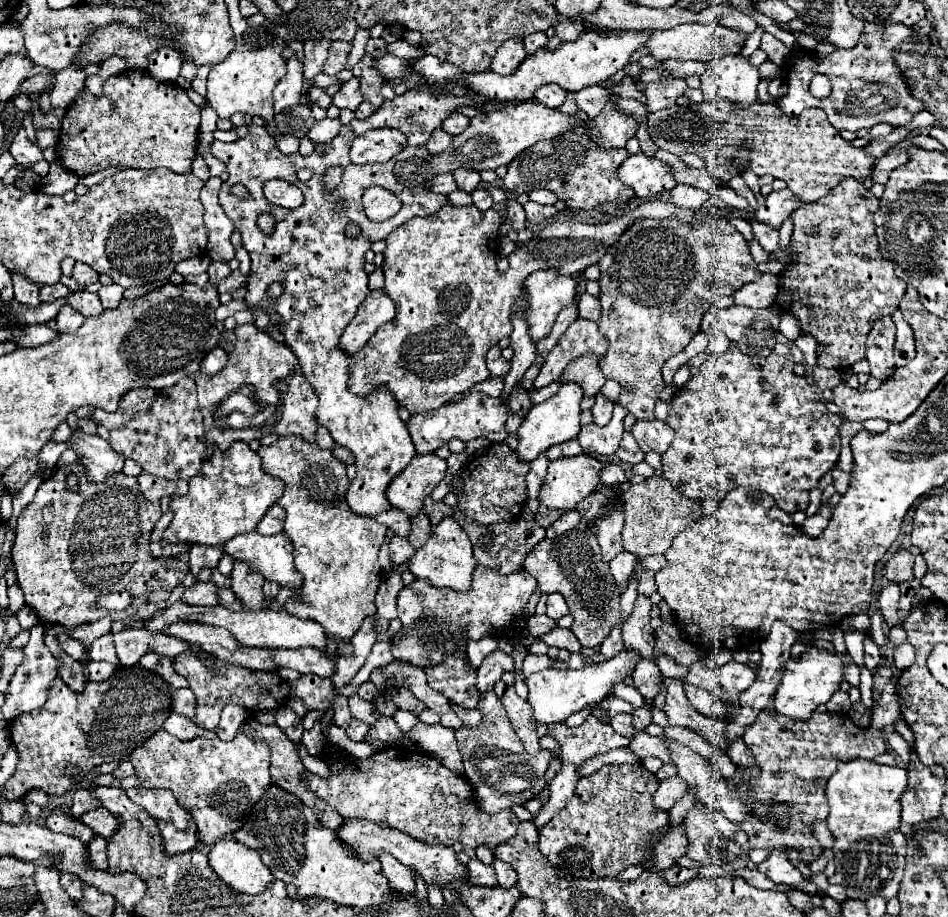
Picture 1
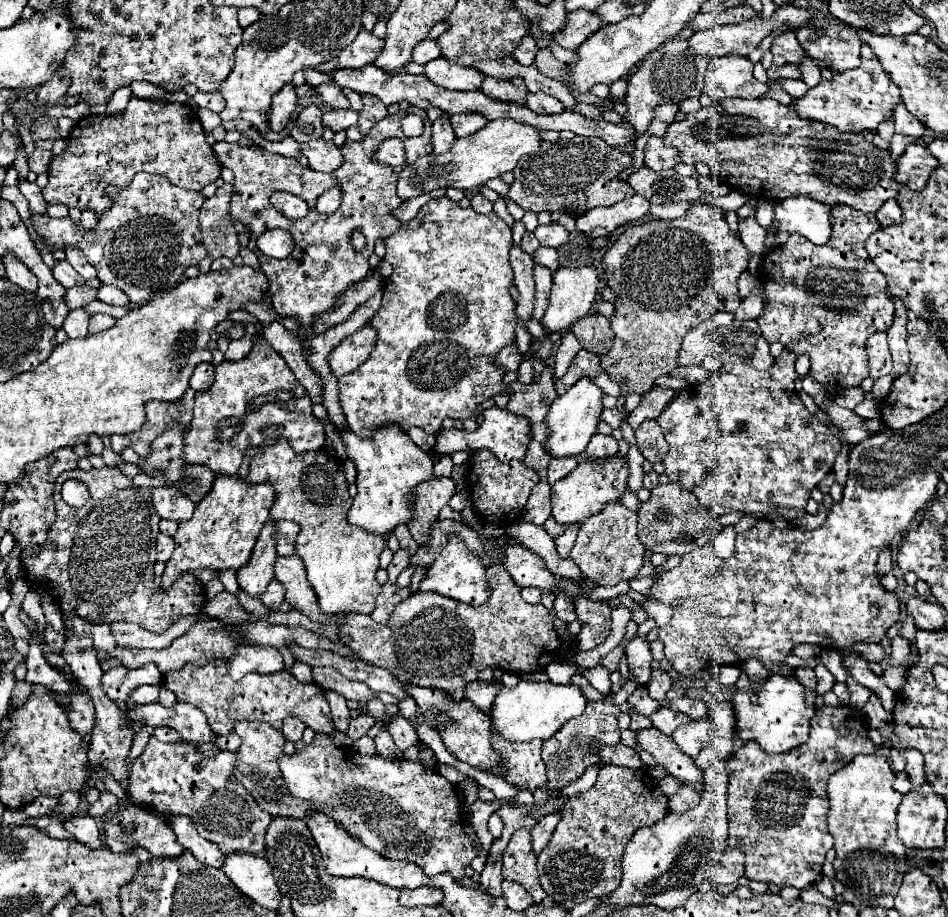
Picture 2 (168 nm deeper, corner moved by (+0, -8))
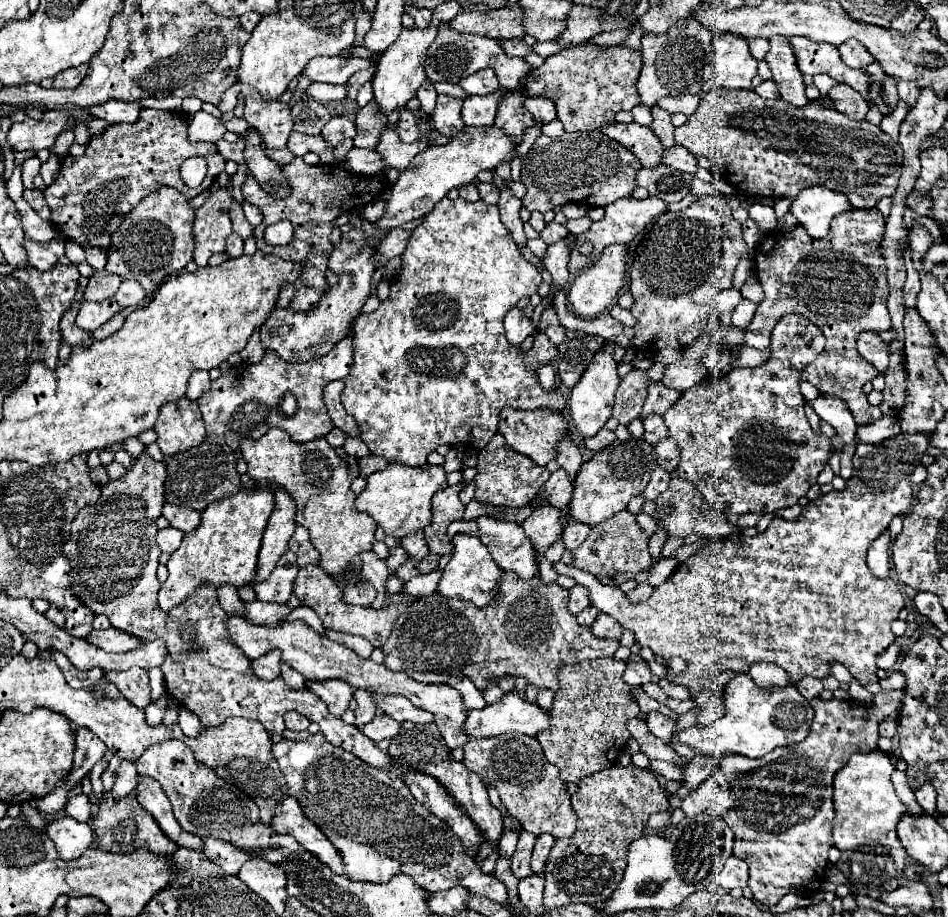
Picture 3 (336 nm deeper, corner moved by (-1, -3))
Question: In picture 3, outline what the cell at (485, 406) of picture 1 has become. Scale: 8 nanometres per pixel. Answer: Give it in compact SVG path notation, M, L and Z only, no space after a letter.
M505 407L503 413L499 413L499 433L505 437L505 443L521 453L527 455L529 459L533 459L537 465L545 465L547 461L555 459L555 449L557 449L557 441L567 433L569 423L565 421L563 415L551 413L547 409L535 409L535 411L523 411L523 409L511 409Z

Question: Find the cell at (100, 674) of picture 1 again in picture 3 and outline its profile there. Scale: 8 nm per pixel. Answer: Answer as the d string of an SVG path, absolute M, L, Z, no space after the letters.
M133 667L127 671L109 671L105 673L105 679L113 683L121 691L121 695L135 707L145 709L149 705L149 679L147 671L143 671L141 667Z

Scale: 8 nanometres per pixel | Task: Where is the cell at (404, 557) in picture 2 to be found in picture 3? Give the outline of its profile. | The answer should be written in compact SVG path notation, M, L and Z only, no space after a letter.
M393 547L393 549L391 549L391 555L387 557L387 567L389 567L389 571L395 573L395 571L399 569L399 565L403 565L407 559L409 559L409 555L407 555L407 551L405 551L403 547Z

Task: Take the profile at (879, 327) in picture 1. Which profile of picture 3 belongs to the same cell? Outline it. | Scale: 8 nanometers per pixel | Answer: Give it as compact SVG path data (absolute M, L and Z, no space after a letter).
M867 331L861 333L857 339L857 351L861 353L861 357L865 357L879 373L885 373L887 365L889 365L889 349L885 345L885 341L879 337L879 333L875 331Z

